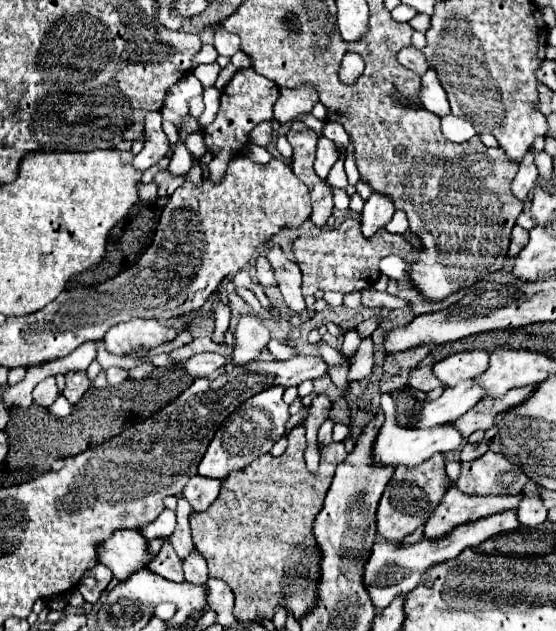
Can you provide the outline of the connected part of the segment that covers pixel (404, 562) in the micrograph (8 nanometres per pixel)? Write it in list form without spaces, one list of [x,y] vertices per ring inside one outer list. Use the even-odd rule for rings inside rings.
[[[505,510],[499,514],[491,514],[485,518],[479,518],[471,524],[463,524],[459,528],[455,528],[455,532],[451,532],[451,536],[447,536],[447,540],[439,540],[439,542],[429,542],[429,540],[419,540],[417,544],[403,548],[395,542],[377,542],[373,544],[371,556],[365,564],[365,572],[363,572],[363,584],[367,588],[367,594],[375,606],[375,610],[383,610],[391,604],[391,600],[401,594],[401,592],[411,592],[415,586],[421,584],[421,576],[433,568],[435,564],[443,564],[447,560],[457,558],[465,548],[473,548],[479,546],[481,542],[485,542],[487,538],[501,534],[501,532],[509,532],[513,528],[519,526],[517,520],[517,510]]]

